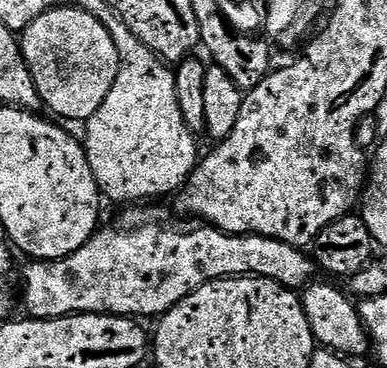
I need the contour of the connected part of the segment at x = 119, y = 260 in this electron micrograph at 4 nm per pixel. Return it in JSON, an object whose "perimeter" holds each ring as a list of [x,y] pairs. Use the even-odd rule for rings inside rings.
{"perimeter":[[[132,214],[121,226],[105,225],[97,229],[90,241],[68,258],[33,261],[32,267],[24,274],[24,306],[28,309],[25,311],[34,318],[66,318],[70,314],[119,314],[156,320],[186,300],[186,296],[219,278],[269,278],[290,290],[300,292],[313,281],[312,273],[317,273],[315,261],[299,246],[257,234],[228,234],[217,226],[207,224],[188,225],[192,226],[175,226],[172,222],[144,222],[142,215]]]}

